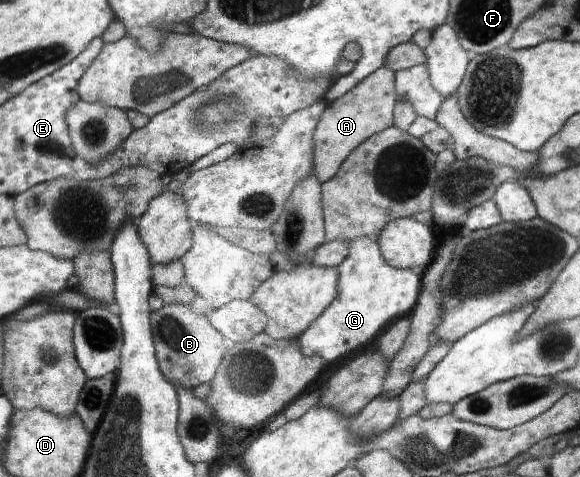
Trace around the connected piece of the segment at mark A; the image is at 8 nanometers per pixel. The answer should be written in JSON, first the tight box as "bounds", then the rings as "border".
{"bounds":[313,66,396,183],"border":[[[382,66],[354,88],[328,103],[315,130],[313,171],[321,183],[334,177],[348,155],[367,138],[395,124],[393,108],[396,99],[395,72]]]}

